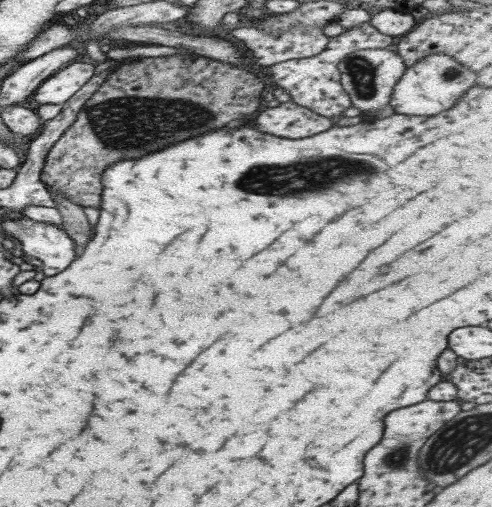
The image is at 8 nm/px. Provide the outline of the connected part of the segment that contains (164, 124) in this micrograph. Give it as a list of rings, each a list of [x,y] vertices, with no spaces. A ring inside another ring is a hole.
[[[183,52],[165,57],[142,57],[140,60],[124,61],[105,76],[102,84],[99,84],[90,98],[84,102],[74,122],[65,128],[48,149],[39,174],[40,182],[45,184],[46,190],[60,193],[74,204],[99,209],[102,190],[101,172],[114,160],[138,158],[142,154],[148,154],[148,152],[164,148],[168,144],[174,144],[176,140],[206,132],[214,126],[226,126],[232,120],[240,120],[244,116],[251,115],[257,112],[256,110],[260,106],[258,102],[262,96],[262,87],[260,80],[246,69],[212,60],[207,56],[198,57]],[[160,64],[182,64],[182,66],[172,66],[172,70],[178,70],[178,72],[174,76],[170,76],[170,80],[168,80],[168,82],[172,82],[172,86],[174,86],[174,82],[176,84],[182,82],[180,88],[176,86],[176,90],[174,90],[168,86],[150,86],[154,74],[160,74],[160,70],[166,72],[166,68]],[[212,74],[214,74],[214,82],[204,82]]]

